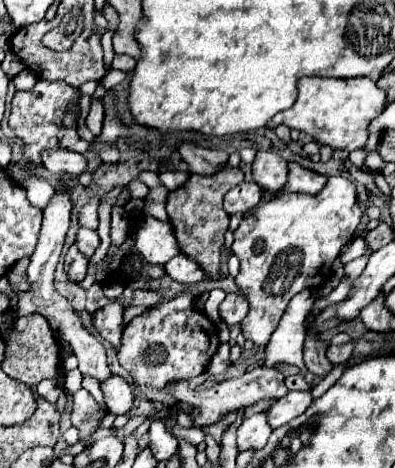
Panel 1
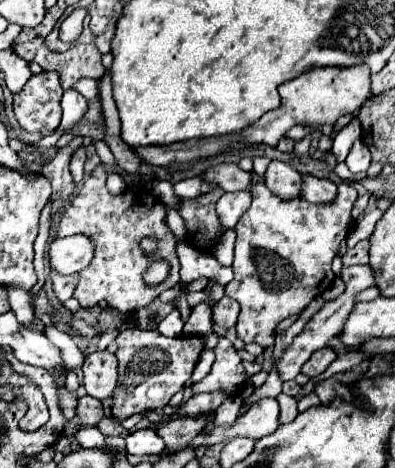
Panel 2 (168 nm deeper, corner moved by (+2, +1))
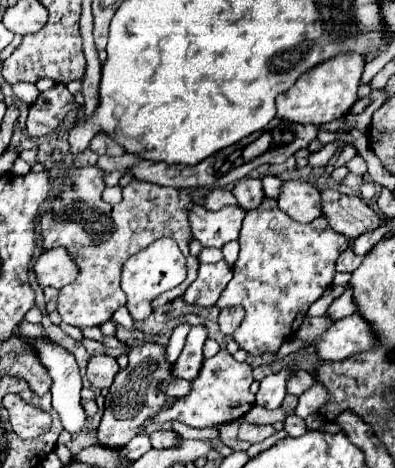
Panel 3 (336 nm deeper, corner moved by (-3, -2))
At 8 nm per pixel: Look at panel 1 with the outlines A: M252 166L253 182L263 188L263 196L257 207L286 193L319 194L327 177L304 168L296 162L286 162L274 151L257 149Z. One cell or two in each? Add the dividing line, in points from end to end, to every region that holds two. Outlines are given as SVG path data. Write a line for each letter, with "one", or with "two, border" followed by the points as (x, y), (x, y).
A: two, border (287, 162), (286, 181), (282, 187), (274, 191), (269, 189), (263, 191)

